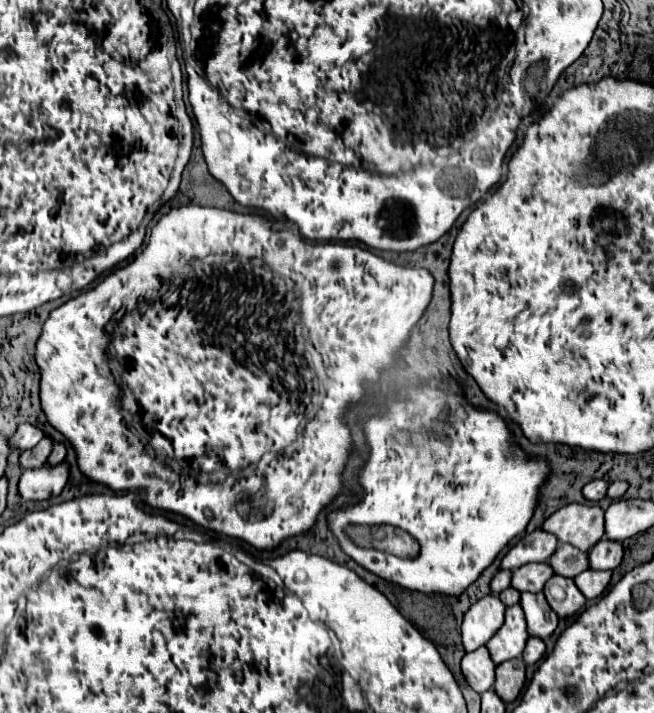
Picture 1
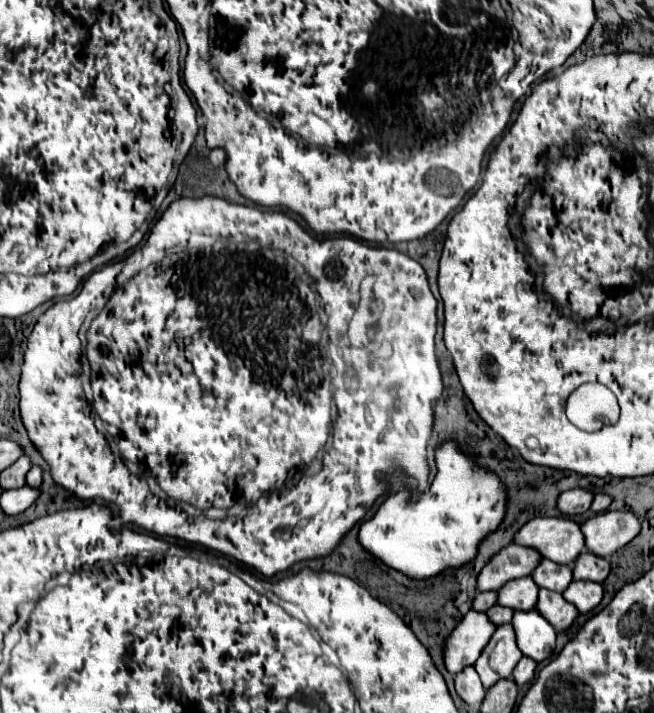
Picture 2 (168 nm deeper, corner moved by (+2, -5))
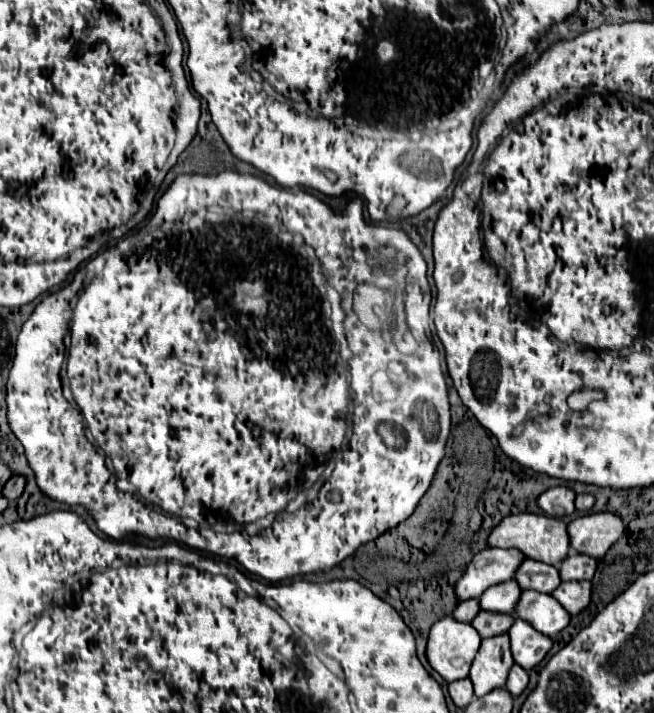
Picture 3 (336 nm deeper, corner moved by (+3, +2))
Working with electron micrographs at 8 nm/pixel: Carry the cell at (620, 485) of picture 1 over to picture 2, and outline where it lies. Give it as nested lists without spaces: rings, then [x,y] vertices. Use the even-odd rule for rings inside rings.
[[[598,493],[598,495],[594,495],[594,501],[592,501],[592,505],[590,505],[590,511],[594,511],[594,513],[602,513],[602,511],[606,511],[608,509],[608,505],[610,505],[610,497],[608,495],[604,495],[604,493]]]

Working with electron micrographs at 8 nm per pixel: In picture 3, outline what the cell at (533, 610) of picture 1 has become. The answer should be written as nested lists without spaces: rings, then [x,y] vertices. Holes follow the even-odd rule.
[[[517,618],[515,624],[511,626],[509,638],[513,658],[525,670],[537,666],[553,646],[553,640],[549,636],[539,634],[539,630],[535,630],[529,622],[523,622],[521,618]]]

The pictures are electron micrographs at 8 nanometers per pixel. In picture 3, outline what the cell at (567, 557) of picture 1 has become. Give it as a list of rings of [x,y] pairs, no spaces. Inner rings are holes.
[[[525,560],[517,574],[515,574],[519,586],[523,590],[537,590],[537,592],[545,592],[545,594],[551,594],[559,584],[561,584],[561,578],[559,578],[559,570],[551,564],[543,564],[543,562],[535,562],[535,560]]]

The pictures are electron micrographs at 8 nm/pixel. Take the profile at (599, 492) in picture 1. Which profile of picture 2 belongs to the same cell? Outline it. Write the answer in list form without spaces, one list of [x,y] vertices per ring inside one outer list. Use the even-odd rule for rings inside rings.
[[[570,489],[570,491],[564,491],[560,493],[558,501],[556,501],[556,509],[562,513],[562,515],[580,515],[584,511],[588,511],[590,503],[592,503],[592,493],[590,491],[584,491],[584,489]]]

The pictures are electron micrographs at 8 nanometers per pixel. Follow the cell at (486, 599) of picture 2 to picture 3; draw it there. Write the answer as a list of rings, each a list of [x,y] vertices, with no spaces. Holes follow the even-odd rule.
[[[463,600],[463,602],[459,602],[459,606],[455,608],[455,612],[453,612],[453,616],[455,618],[459,618],[461,622],[471,622],[475,616],[477,616],[477,612],[479,612],[481,608],[479,608],[479,600]]]

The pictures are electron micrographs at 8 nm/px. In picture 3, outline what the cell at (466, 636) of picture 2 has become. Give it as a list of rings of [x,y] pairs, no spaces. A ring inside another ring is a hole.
[[[447,616],[435,622],[429,632],[427,658],[447,682],[461,680],[469,676],[479,644],[479,632],[469,622],[459,622],[453,616]]]

